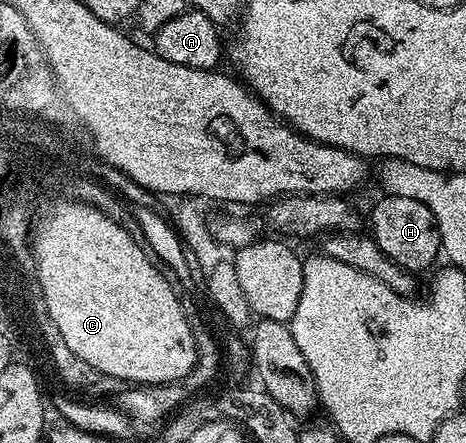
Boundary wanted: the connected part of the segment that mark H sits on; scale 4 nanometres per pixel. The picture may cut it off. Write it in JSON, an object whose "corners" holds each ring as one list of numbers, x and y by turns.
{"corners":[[384,194,371,207,371,229,369,235,380,247,385,257,391,258,397,265,412,273,420,273,426,267,435,263,435,258,440,258,440,235,437,221,428,206,411,197]]}

